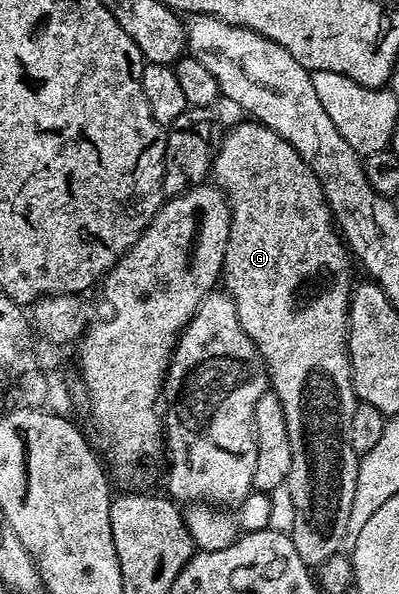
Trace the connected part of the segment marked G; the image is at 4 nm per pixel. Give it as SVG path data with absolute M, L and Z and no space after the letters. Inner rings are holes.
M250 118L243 119L243 121L243 124L236 125L227 136L225 133L221 137L218 151L214 153L212 180L217 187L222 189L226 203L230 205L230 240L226 243L226 261L222 263L221 279L224 281L225 291L229 292L230 297L234 299L234 305L240 318L240 326L248 334L248 338L258 348L258 352L266 362L269 387L279 396L283 406L284 418L287 422L287 434L293 452L293 472L284 483L290 495L290 507L292 509L292 523L288 535L291 542L296 546L296 554L300 554L300 558L307 566L314 566L314 564L321 566L329 556L335 555L336 552L336 548L326 544L326 539L329 538L330 531L334 528L334 519L338 516L338 444L340 448L340 429L344 424L344 413L352 400L350 358L346 355L348 303L352 291L351 281L346 281L347 253L340 243L339 233L333 227L330 229L318 224L318 216L327 215L328 212L326 195L322 192L316 174L306 164L304 158L300 158L298 151L289 142L282 140L280 134L276 134L272 129L266 128L263 124L259 124Z

